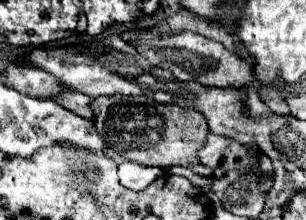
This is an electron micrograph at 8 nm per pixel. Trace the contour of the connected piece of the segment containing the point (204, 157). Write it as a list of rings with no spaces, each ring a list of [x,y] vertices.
[[[208,134],[208,142],[202,150],[198,150],[198,158],[200,164],[208,166],[208,168],[216,168],[220,166],[220,158],[224,158],[224,146],[228,144],[228,136],[220,136],[220,134]]]

